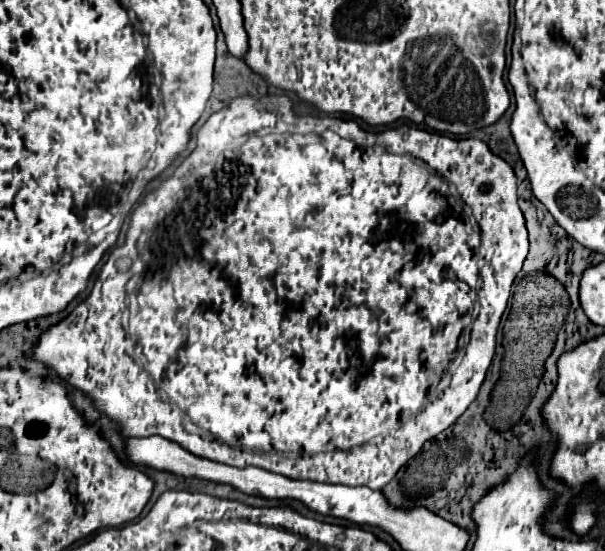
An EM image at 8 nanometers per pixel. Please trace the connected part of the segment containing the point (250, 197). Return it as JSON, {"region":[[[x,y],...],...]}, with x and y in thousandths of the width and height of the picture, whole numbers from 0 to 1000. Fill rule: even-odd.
{"region":[[[443,172],[443,174],[441,174],[441,176],[435,176],[435,180],[418,180],[418,176],[392,176],[392,180],[385,180],[385,183],[382,183],[382,187],[379,187],[379,194],[372,194],[372,198],[369,198],[369,201],[362,201],[362,205],[352,205],[352,209],[349,209],[349,212],[345,212],[345,216],[342,216],[342,223],[339,223],[339,227],[336,227],[336,230],[332,230],[332,234],[329,234],[329,241],[326,241],[326,260],[324,260],[324,267],[322,267],[322,274],[319,274],[319,278],[316,278],[316,281],[312,281],[312,285],[307,285],[307,287],[306,287],[306,289],[304,289],[304,290],[302,290],[302,294],[299,294],[299,299],[296,299],[296,303],[293,303],[293,310],[289,310],[289,312],[288,312],[288,316],[284,316],[284,318],[283,318],[283,319],[281,319],[281,321],[278,321],[278,323],[276,323],[276,325],[273,325],[273,327],[271,327],[271,328],[269,328],[269,330],[268,330],[268,332],[266,332],[266,336],[264,336],[264,338],[263,338],[263,339],[261,339],[261,341],[260,341],[260,343],[258,343],[258,345],[255,345],[255,347],[251,347],[251,348],[246,348],[246,350],[245,350],[245,352],[241,352],[241,356],[240,356],[240,358],[238,358],[238,359],[236,359],[236,363],[235,363],[235,365],[233,365],[233,367],[231,367],[231,368],[230,368],[230,370],[228,370],[228,372],[226,372],[226,374],[225,374],[225,376],[223,376],[223,379],[221,379],[221,381],[220,381],[220,385],[218,385],[218,394],[217,394],[217,401],[215,401],[215,412],[213,412],[213,416],[212,416],[212,421],[210,421],[210,426],[208,426],[208,436],[207,436],[207,441],[205,441],[205,443],[203,443],[203,445],[202,445],[202,446],[200,446],[200,448],[192,448],[192,450],[190,450],[190,456],[187,456],[187,459],[183,459],[183,463],[180,463],[180,470],[177,470],[177,477],[174,477],[174,481],[170,481],[170,485],[167,485],[167,495],[164,495],[164,503],[160,503],[160,510],[157,510],[157,517],[154,517],[154,528],[150,528],[150,535],[147,535],[147,539],[144,539],[144,543],[140,543],[140,546],[137,546],[137,550],[134,550],[134,554],[127,554],[127,557],[124,557],[124,561],[121,561],[121,568],[117,568],[117,572],[114,572],[114,575],[111,575],[111,579],[104,579],[104,583],[101,583],[101,586],[98,586],[98,590],[91,590],[91,593],[81,593],[81,597],[78,597],[78,601],[74,601],[74,604],[71,604],[71,608],[68,608],[68,612],[64,612],[64,623],[61,623],[61,630],[58,630],[58,652],[64,652],[64,655],[71,655],[71,659],[78,659],[78,662],[81,662],[81,666],[84,666],[84,670],[91,670],[91,673],[94,673],[94,677],[98,677],[98,684],[101,684],[101,688],[104,688],[104,691],[111,691],[111,695],[117,695],[117,699],[121,699],[121,702],[127,702],[127,706],[134,706],[134,710],[137,710],[137,713],[140,713],[140,717],[144,717],[144,721],[150,721],[150,724],[154,724],[154,728],[157,728],[157,739],[160,739],[160,742],[164,742],[164,746],[170,746],[170,750],[174,750],[174,753],[180,753],[180,757],[183,757],[183,760],[187,760],[187,764],[197,764],[197,768],[200,768],[200,782],[203,782],[203,789],[207,789],[207,793],[240,793],[240,789],[266,789],[266,793],[273,793],[273,797],[279,797],[279,800],[286,800],[286,804],[296,804],[296,808],[299,808],[299,811],[306,811],[306,815],[309,815],[309,819],[316,819],[316,822],[319,822],[319,826],[332,826],[332,829],[336,829],[336,833],[352,833],[352,837],[362,837],[362,840],[379,840],[379,844],[382,844],[382,848],[408,848],[408,844],[418,844],[418,848],[431,848],[431,851],[441,851],[441,855],[451,855],[451,858],[464,858],[464,862],[471,862],[471,866],[481,866],[481,869],[511,869],[511,873],[524,873],[524,877],[550,877],[550,880],[577,880],[577,884],[593,884],[593,880],[600,880],[600,884],[610,884],[610,887],[620,887],[620,891],[630,891],[630,887],[633,887],[633,884],[636,884],[636,880],[640,880],[640,877],[643,877],[643,873],[646,873],[646,869],[650,869],[650,866],[653,866],[653,858],[656,858],[656,855],[660,855],[660,851],[663,851],[663,848],[666,848],[666,844],[669,844],[669,840],[673,840],[673,837],[676,837],[676,833],[679,833],[679,829],[683,829],[683,826],[689,826],[689,819],[696,819],[696,811],[699,811],[699,804],[702,804],[702,800],[709,800],[709,797],[712,797],[712,793],[719,793],[719,789],[722,789],[722,786],[729,786],[729,782],[736,782],[736,779],[739,779],[739,775],[745,775],[745,771],[749,771],[749,768],[752,768],[752,764],[755,764],[755,757],[759,757],[759,753],[762,753],[762,750],[765,750],[765,746],[769,746],[769,742],[772,742],[772,739],[775,739],[775,735],[779,735],[779,731],[782,731],[782,728],[785,728],[785,721],[788,721],[788,713],[792,713],[792,702],[795,702],[795,695],[798,695],[798,688],[802,688],[802,677],[805,677],[805,670],[808,670],[808,662],[812,662],[812,652],[815,652],[815,644],[818,644],[818,612],[821,612],[821,593],[825,593],[825,583],[828,583],[828,572],[831,572],[831,564],[835,564],[835,557],[838,557],[838,543],[841,543],[841,535],[845,535],[845,517],[848,517],[848,510],[851,510],[851,503],[855,503],[855,499],[858,499],[858,492],[861,492],[861,481],[864,481],[864,474],[868,474],[868,463],[871,463],[871,448],[874,448],[874,441],[871,441],[871,416],[868,416],[868,397],[864,397],[864,387],[861,387],[861,379],[858,379],[858,372],[855,372],[855,321],[851,321],[851,314],[848,314],[848,307],[845,307],[845,299],[841,299],[841,296],[835,296],[835,292],[831,292],[831,289],[828,289],[828,285],[821,285],[821,281],[815,281],[815,278],[812,278],[812,274],[808,274],[808,267],[805,267],[805,263],[802,263],[802,260],[798,260],[798,256],[795,256],[795,252],[785,252],[785,249],[779,249],[779,252],[762,252],[762,256],[755,256],[755,252],[745,252],[745,249],[736,249],[736,245],[729,245],[729,241],[709,241],[709,238],[699,238],[699,234],[683,234],[683,230],[673,230],[673,227],[666,227],[666,230],[660,230],[660,234],[640,234],[640,238],[633,238],[633,241],[623,241],[623,245],[617,245],[617,241],[603,241],[603,236],[600,236],[600,234],[598,234],[598,232],[597,232],[597,230],[593,230],[593,223],[592,223],[592,221],[590,221],[590,220],[588,220],[588,218],[564,218],[564,216],[560,216],[560,214],[557,214],[557,212],[552,212],[552,211],[547,211],[547,209],[539,209],[539,211],[537,211],[537,212],[534,212],[534,214],[531,214],[531,216],[529,216],[529,212],[524,212],[524,211],[517,211],[517,218],[516,218],[516,211],[514,211],[514,209],[506,209],[506,211],[504,211],[504,216],[502,216],[502,212],[501,212],[501,211],[491,211],[491,209],[489,209],[489,207],[488,207],[488,203],[486,203],[486,200],[484,200],[484,185],[483,185],[483,181],[481,181],[481,180],[479,180],[479,178],[478,178],[478,176],[476,176],[476,174],[474,174],[474,172]],[[398,245],[405,245],[405,256],[402,256],[402,263],[395,263],[395,260],[398,260],[398,256],[395,256],[395,249],[398,249]],[[742,332],[749,332],[749,336],[752,336],[752,338],[754,338],[754,339],[755,339],[755,358],[752,358],[752,350],[749,350],[749,358],[745,358],[745,354],[742,354]],[[230,492],[233,492],[233,510],[226,510],[226,514],[223,514],[223,510],[217,510],[217,506],[220,506],[220,499],[223,499],[223,495],[230,495]]]}

